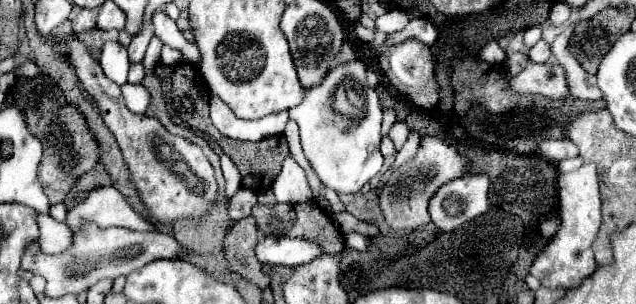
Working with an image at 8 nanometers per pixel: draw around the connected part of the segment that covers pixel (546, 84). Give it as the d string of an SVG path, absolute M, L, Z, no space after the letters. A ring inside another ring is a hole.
M535 64L527 66L509 82L513 92L519 94L541 94L547 98L567 98L565 72L557 64Z

